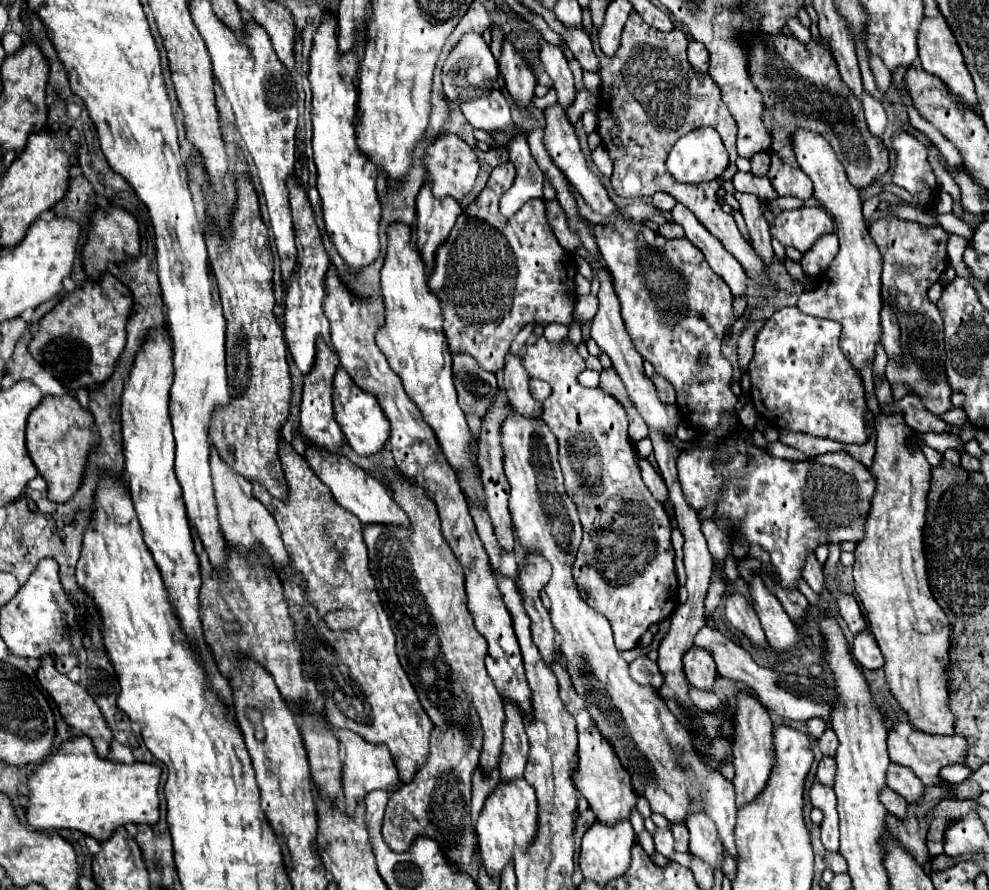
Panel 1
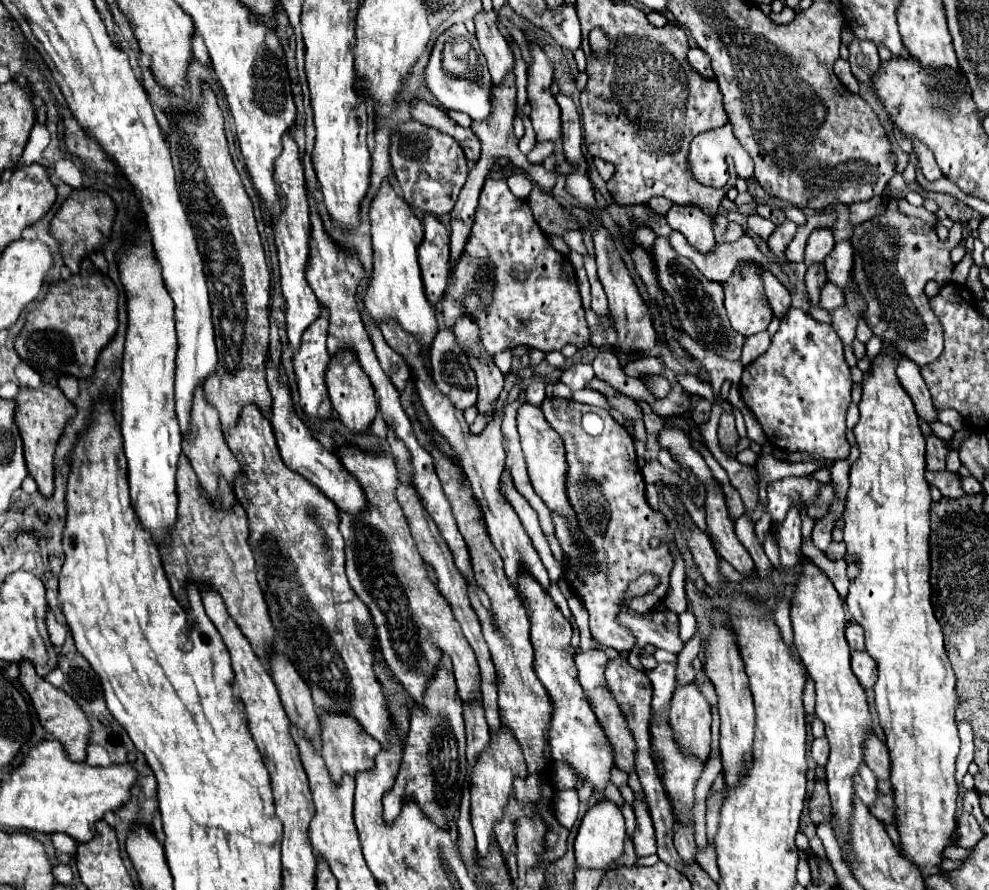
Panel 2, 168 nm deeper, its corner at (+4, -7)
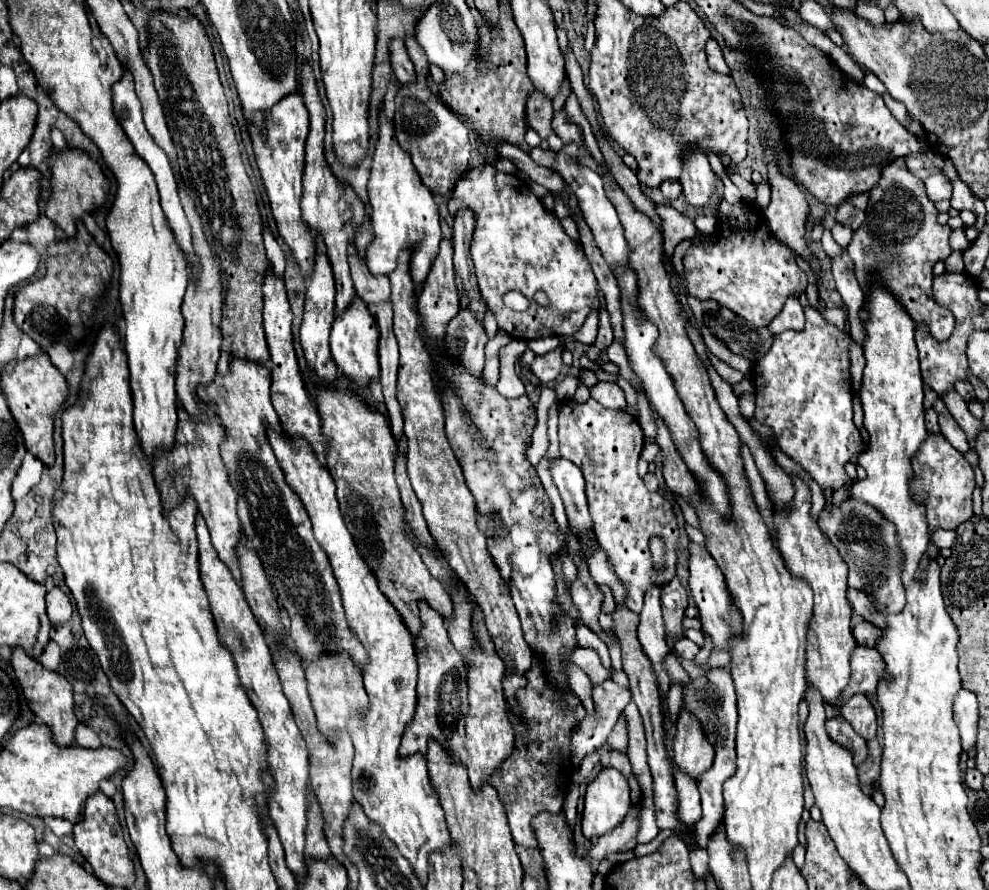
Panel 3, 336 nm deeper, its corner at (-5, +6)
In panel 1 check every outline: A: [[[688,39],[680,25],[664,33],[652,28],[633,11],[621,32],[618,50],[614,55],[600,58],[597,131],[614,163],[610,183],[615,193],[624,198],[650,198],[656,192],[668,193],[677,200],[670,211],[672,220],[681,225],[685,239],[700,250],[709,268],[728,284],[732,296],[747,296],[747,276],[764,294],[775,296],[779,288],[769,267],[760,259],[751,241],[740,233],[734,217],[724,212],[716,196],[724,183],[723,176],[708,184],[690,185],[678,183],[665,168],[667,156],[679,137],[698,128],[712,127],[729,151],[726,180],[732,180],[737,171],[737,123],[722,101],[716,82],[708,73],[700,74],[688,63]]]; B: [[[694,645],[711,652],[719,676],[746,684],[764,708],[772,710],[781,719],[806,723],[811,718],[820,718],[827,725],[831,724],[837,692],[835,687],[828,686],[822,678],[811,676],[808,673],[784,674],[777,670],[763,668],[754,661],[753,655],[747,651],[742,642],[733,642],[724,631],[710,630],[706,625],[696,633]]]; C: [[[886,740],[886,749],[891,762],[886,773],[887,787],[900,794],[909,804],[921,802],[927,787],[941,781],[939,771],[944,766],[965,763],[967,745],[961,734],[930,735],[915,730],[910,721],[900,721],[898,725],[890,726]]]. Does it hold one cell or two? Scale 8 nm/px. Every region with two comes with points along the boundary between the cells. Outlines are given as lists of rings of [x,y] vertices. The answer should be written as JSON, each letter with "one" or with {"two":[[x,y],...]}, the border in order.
{"A":{"two":[[677,203],[682,203],[692,212],[739,263],[747,275]]},"B":"one","C":{"two":[[891,763],[909,767],[927,786]]}}

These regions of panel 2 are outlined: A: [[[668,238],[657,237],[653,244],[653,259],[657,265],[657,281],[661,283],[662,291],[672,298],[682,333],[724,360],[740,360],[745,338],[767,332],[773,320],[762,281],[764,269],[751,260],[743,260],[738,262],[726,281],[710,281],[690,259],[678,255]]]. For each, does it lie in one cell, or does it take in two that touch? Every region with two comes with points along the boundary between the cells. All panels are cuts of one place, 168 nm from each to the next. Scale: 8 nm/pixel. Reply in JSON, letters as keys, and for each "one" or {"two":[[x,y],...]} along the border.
{"A":{"two":[[721,283],[723,307],[729,323],[745,337]]}}

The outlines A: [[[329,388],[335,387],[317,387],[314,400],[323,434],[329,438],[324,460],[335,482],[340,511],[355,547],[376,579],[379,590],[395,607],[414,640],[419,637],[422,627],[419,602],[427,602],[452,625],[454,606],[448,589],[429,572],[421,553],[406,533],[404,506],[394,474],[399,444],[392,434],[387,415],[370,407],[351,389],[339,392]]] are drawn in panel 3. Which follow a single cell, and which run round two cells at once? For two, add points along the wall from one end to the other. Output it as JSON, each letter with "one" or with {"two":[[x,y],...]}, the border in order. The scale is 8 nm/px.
{"A":"one"}

